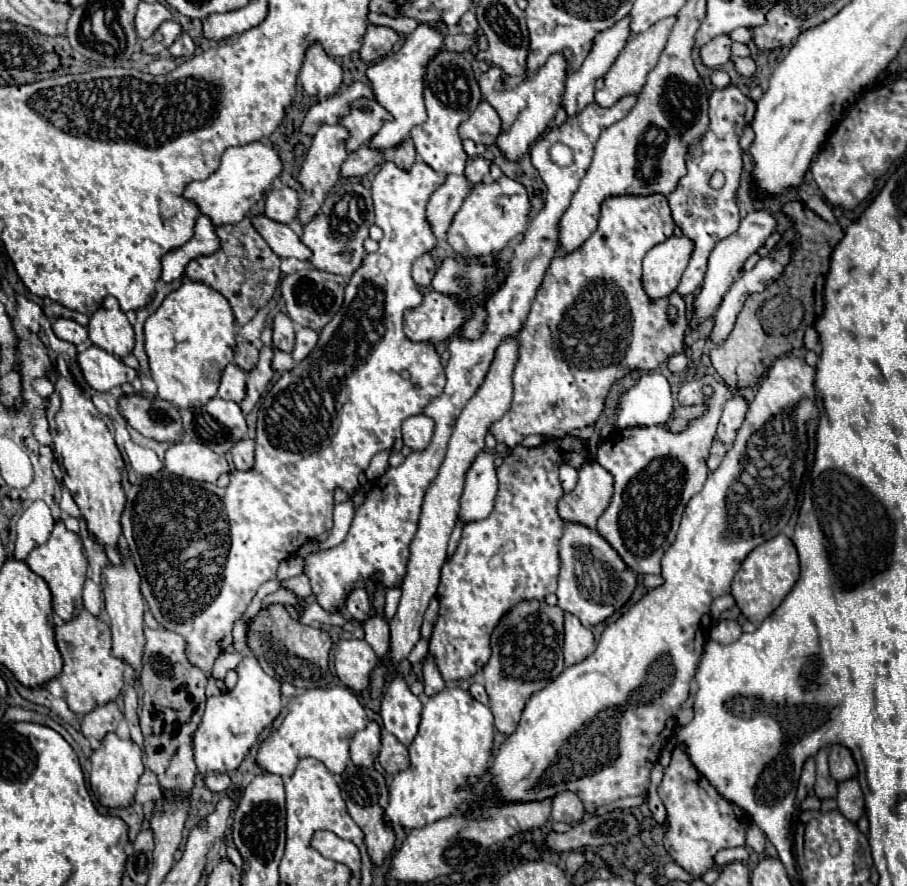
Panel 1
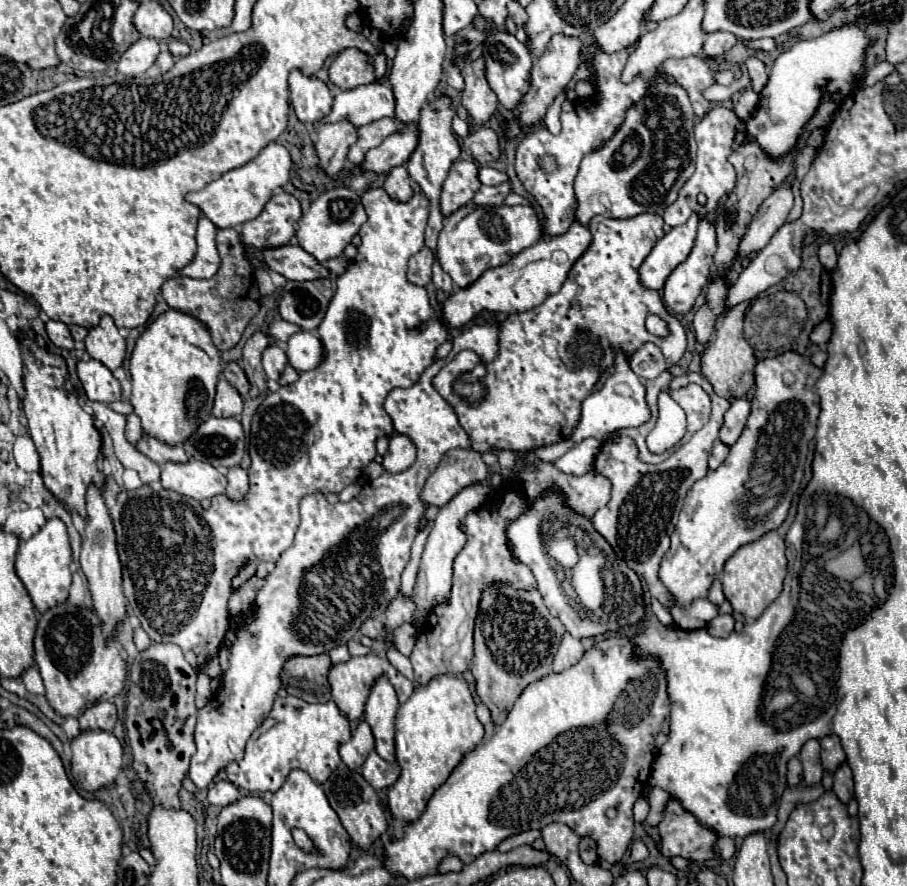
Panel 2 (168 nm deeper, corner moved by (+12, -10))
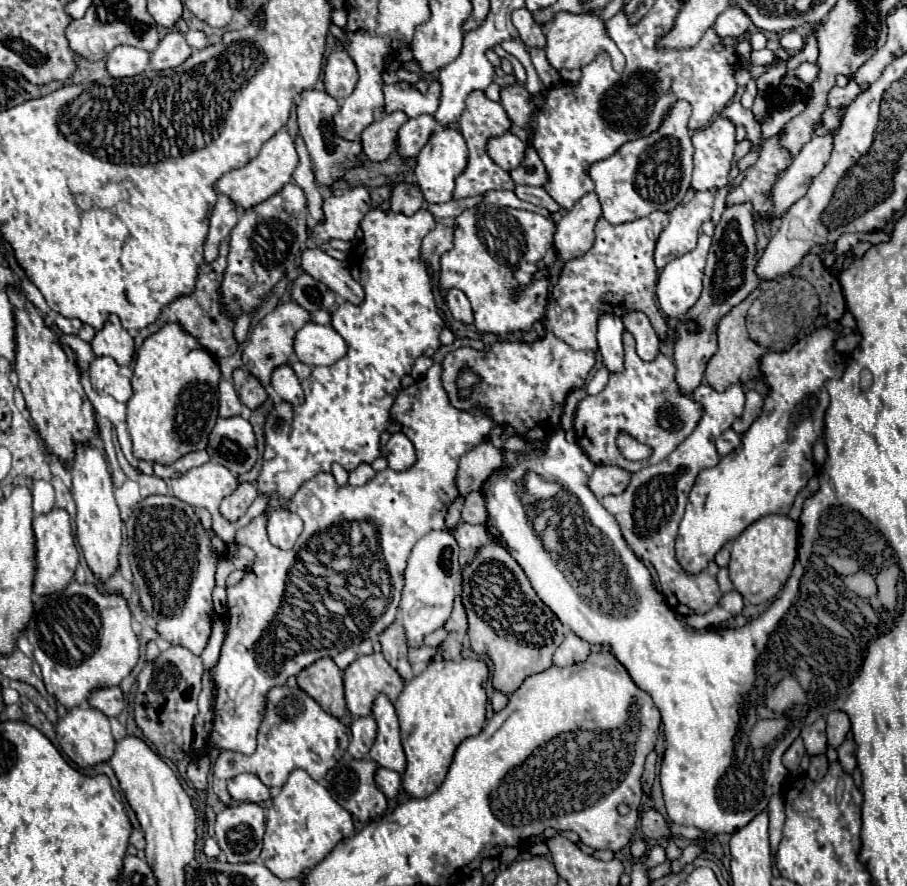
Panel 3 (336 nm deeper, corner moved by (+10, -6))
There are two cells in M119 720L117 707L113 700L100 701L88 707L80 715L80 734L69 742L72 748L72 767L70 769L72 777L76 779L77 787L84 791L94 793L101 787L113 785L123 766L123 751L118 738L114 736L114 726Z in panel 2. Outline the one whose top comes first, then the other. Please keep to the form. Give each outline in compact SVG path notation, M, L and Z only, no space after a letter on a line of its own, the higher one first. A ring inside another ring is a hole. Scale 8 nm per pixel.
M113 700L100 701L88 707L80 715L79 728L80 731L100 729L101 731L113 732L117 720L119 720L119 716Z
M89 729L81 731L80 734L69 742L72 748L72 767L70 769L72 777L76 779L77 787L84 791L94 793L101 787L113 785L123 766L123 751L118 738L113 732L101 731L100 729Z

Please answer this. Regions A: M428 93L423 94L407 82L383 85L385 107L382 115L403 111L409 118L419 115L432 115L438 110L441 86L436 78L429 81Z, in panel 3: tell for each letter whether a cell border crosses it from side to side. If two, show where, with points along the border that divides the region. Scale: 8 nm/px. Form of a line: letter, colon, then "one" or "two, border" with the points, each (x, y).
A: one

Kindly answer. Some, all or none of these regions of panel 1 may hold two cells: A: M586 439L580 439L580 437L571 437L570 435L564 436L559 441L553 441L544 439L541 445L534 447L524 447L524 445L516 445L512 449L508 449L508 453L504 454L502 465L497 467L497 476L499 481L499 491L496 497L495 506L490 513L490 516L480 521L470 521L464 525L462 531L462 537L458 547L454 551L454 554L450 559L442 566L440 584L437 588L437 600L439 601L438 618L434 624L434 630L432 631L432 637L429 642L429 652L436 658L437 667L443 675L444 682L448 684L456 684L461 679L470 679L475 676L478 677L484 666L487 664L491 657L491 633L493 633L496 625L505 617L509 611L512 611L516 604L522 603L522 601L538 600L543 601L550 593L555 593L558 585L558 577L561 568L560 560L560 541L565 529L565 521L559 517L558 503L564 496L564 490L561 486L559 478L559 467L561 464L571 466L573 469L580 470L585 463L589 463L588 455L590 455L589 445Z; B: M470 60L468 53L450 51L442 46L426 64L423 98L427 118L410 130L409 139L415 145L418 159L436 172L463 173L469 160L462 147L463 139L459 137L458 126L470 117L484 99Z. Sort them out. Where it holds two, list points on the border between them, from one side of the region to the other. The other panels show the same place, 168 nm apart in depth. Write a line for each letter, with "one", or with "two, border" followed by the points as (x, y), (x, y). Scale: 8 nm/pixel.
A: one
B: one

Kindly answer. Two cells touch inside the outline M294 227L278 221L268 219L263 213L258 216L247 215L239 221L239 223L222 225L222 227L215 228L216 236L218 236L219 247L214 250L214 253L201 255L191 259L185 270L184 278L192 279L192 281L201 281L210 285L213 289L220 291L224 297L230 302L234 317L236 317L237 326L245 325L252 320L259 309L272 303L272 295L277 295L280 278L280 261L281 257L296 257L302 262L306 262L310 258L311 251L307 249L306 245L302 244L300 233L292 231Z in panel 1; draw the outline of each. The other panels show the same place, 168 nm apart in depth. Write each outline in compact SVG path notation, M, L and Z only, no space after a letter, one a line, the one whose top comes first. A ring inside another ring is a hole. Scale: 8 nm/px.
M263 213L258 216L251 216L252 226L260 233L260 236L270 245L270 249L281 257L296 257L302 262L306 262L310 258L311 251L307 249L306 245L302 244L300 233L292 231L294 227L278 221L268 219Z
M249 215L235 224L215 228L219 247L214 253L191 259L185 270L184 278L201 281L220 291L230 302L237 326L252 320L259 309L272 303L272 295L277 295L280 278L279 255L252 226Z

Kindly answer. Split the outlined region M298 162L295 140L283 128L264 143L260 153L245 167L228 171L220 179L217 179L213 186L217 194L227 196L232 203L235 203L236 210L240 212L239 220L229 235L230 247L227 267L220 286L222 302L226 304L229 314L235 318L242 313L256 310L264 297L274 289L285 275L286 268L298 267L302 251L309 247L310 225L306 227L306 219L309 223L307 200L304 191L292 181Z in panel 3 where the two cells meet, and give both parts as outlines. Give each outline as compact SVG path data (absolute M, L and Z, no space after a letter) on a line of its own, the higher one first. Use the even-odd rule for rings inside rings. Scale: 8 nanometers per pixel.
M283 128L264 143L260 153L245 167L228 171L220 179L217 179L213 188L217 191L217 194L227 196L232 203L235 203L236 210L241 213L246 209L255 207L262 201L266 201L266 199L282 190L287 183L292 182L298 162L295 140Z
M290 182L278 193L239 214L239 220L229 235L229 254L224 280L220 286L222 302L229 314L237 318L242 313L256 310L269 294L286 268L298 267L302 251L309 247L309 210L304 191Z

